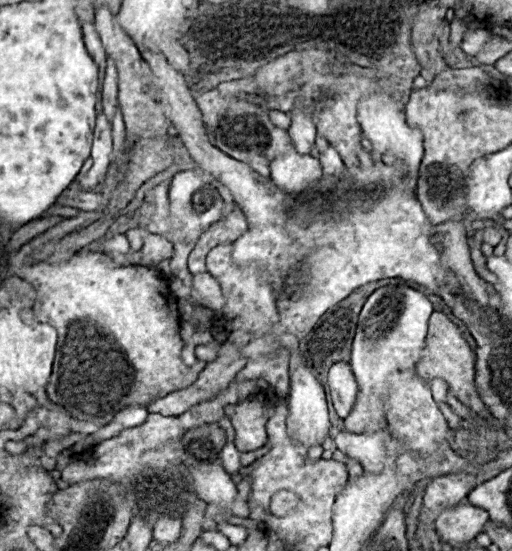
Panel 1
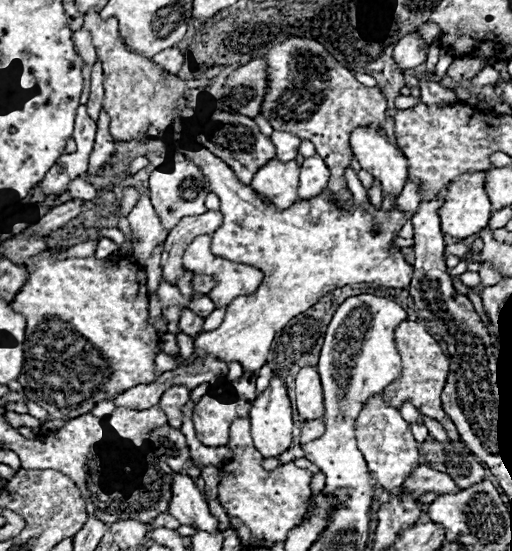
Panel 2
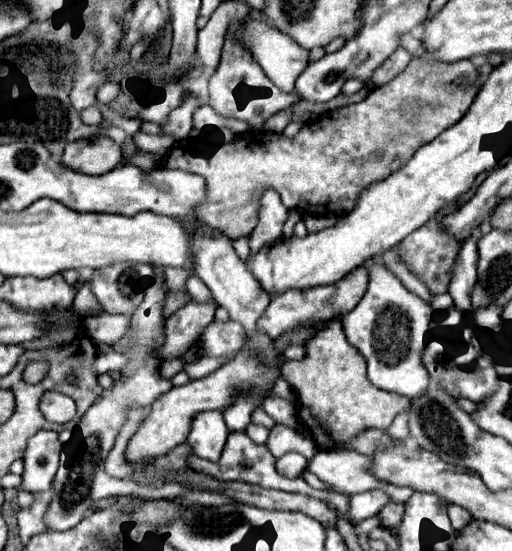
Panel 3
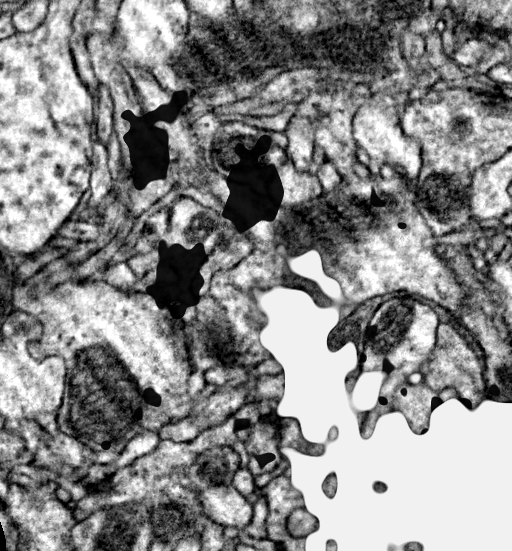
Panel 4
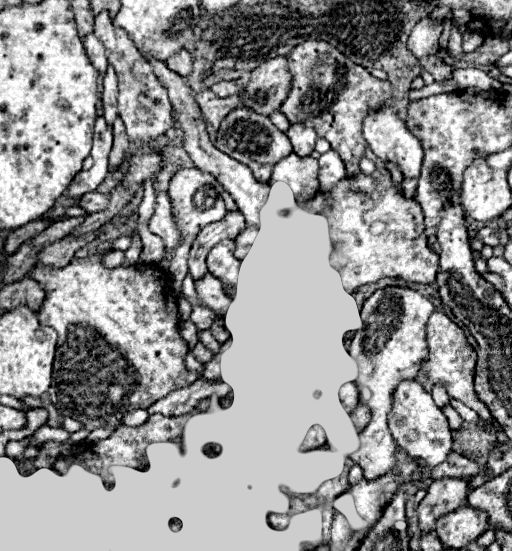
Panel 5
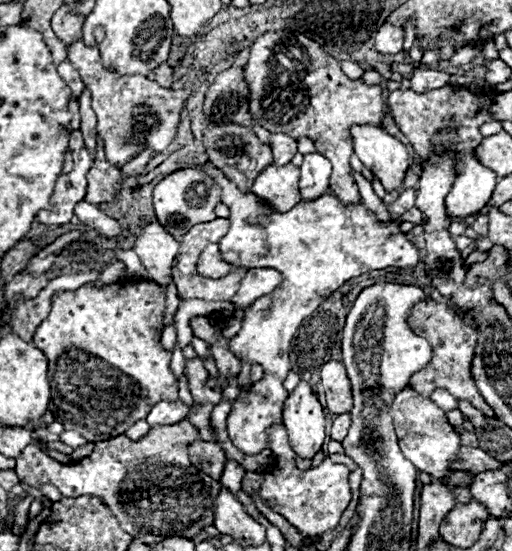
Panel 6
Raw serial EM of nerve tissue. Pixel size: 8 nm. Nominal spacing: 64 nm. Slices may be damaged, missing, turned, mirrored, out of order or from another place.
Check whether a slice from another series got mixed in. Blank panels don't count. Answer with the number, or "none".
3

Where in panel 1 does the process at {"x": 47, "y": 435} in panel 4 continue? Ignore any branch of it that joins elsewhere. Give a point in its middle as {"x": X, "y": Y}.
{"x": 59, "y": 424}

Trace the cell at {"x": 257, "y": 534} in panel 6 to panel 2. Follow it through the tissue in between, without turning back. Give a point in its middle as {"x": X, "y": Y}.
{"x": 189, "y": 506}

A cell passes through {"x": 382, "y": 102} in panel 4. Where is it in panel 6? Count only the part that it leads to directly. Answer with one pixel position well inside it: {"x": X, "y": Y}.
{"x": 381, "y": 151}

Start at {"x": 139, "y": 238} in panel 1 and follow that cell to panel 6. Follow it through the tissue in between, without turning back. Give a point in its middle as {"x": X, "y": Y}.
{"x": 115, "y": 270}

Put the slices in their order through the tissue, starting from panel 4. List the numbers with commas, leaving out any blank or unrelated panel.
4, 1, 5, 2, 6

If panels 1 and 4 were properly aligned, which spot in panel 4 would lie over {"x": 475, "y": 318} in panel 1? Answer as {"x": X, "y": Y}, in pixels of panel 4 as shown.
{"x": 482, "y": 328}

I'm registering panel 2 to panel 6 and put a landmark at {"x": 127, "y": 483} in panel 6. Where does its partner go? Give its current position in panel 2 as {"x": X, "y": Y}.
{"x": 89, "y": 462}

